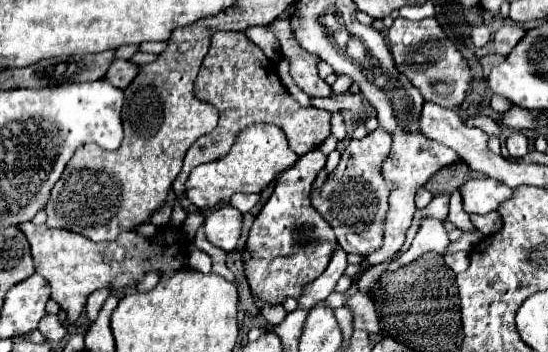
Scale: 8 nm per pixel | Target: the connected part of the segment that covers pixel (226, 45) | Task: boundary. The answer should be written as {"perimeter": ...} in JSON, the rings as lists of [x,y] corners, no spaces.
{"perimeter":[[[219,31],[211,37],[211,45],[195,79],[193,91],[199,101],[219,109],[219,123],[211,135],[197,139],[195,145],[189,147],[183,161],[183,169],[173,183],[177,195],[185,191],[183,185],[189,177],[189,171],[201,163],[223,157],[231,149],[237,133],[247,125],[253,123],[277,125],[279,129],[283,129],[289,147],[299,157],[309,153],[311,149],[317,149],[323,143],[323,139],[329,135],[329,111],[321,111],[315,107],[301,107],[281,85],[275,71],[277,71],[275,63],[271,63],[263,55],[263,51],[251,39],[247,39],[243,31],[225,31],[225,33]]]}

